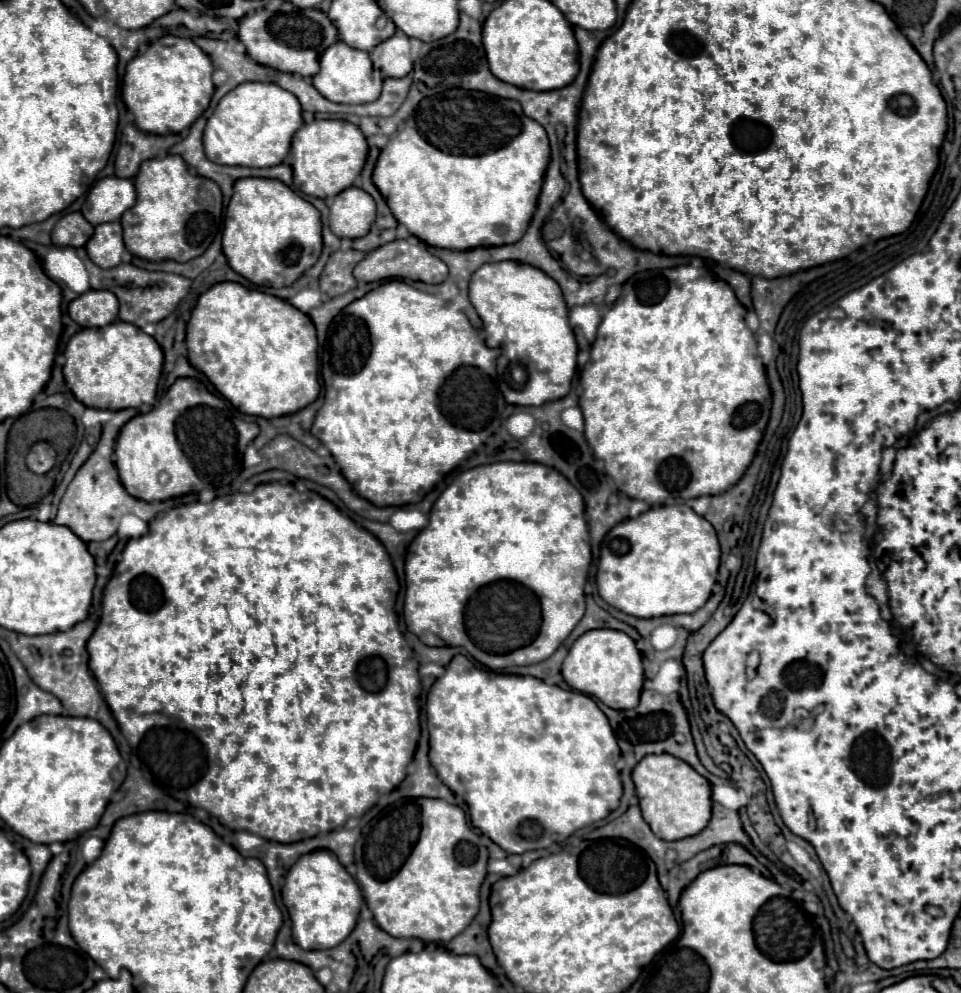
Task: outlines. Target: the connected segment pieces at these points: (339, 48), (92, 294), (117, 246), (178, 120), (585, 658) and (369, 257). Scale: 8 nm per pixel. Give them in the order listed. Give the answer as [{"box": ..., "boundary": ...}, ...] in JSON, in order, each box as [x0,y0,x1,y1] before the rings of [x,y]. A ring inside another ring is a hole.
[{"box":[312,40,382,104],"boundary":[[[338,40],[320,54],[320,72],[312,78],[312,84],[324,98],[332,102],[368,104],[378,100],[382,92],[382,74],[372,66],[368,52],[348,48],[342,40]]]},{"box":[68,290,118,328],"boundary":[[[88,290],[70,302],[68,314],[82,328],[102,328],[118,318],[118,300],[108,290]]]},{"box":[86,222,124,268],"boundary":[[[120,222],[98,224],[94,236],[86,244],[90,260],[100,268],[114,268],[120,264],[124,252]]]},{"box":[122,36,214,134],"boundary":[[[164,36],[156,42],[152,42],[144,54],[138,54],[126,66],[126,74],[124,74],[124,82],[122,82],[122,100],[128,106],[128,110],[134,114],[136,126],[142,132],[178,134],[178,132],[190,128],[210,106],[210,98],[214,94],[212,74],[214,74],[214,66],[210,62],[210,58],[192,40],[178,38],[178,36]]]},{"box":[562,630,644,710],"boundary":[[[592,630],[582,634],[572,644],[562,664],[562,676],[570,688],[592,696],[614,710],[636,708],[644,682],[640,652],[628,634],[618,630]]]},{"box":[354,240,448,284],"boundary":[[[392,240],[372,252],[366,254],[354,268],[354,276],[360,282],[376,282],[384,278],[404,278],[404,280],[420,280],[426,284],[440,284],[448,278],[448,268],[436,256],[432,256],[424,246],[414,246],[408,240]]]}]

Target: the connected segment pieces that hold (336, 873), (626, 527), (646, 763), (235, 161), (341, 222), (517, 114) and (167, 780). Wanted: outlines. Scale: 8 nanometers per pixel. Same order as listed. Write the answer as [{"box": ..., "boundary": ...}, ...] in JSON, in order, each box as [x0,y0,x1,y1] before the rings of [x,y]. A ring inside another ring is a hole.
[{"box":[282,850,362,950],"boundary":[[[314,850],[304,854],[286,874],[282,886],[282,902],[292,920],[292,938],[304,950],[324,950],[338,946],[356,926],[362,892],[356,880],[344,870],[336,854],[330,850]]]},{"box":[596,504,720,618],"boundary":[[[686,504],[656,506],[640,514],[638,518],[630,518],[616,524],[606,534],[600,546],[596,584],[604,602],[638,618],[690,614],[696,612],[700,606],[704,606],[706,600],[710,598],[718,574],[718,564],[720,564],[718,538],[712,524],[706,518],[698,516]]]},{"box":[632,754,712,840],"boundary":[[[668,754],[644,756],[632,770],[632,780],[640,800],[642,816],[660,840],[688,838],[708,824],[712,808],[710,784],[692,766],[684,764],[684,760],[676,760]]]},{"box":[204,82,302,168],"boundary":[[[244,82],[230,90],[216,106],[204,130],[204,152],[214,164],[268,168],[280,164],[294,132],[302,126],[302,110],[296,96],[272,82]]]},{"box":[328,188,376,238],"boundary":[[[346,188],[340,192],[332,206],[328,224],[338,238],[360,238],[366,236],[376,218],[376,204],[362,188]]]},{"box":[372,88,550,250],"boundary":[[[452,88],[420,102],[380,152],[372,180],[394,218],[404,224],[410,234],[428,246],[470,250],[478,246],[512,244],[522,238],[536,210],[548,160],[550,146],[544,128],[524,116],[518,102]]]},{"box":[88,482,420,844],"boundary":[[[268,482],[268,484],[258,484],[254,492],[246,494],[246,492],[238,492],[228,494],[222,497],[216,497],[216,500],[204,504],[204,502],[195,501],[189,504],[182,504],[172,508],[166,514],[158,514],[152,522],[148,523],[148,531],[140,540],[130,540],[122,552],[122,560],[118,562],[114,576],[108,580],[104,594],[102,594],[102,616],[100,622],[94,630],[94,634],[88,640],[88,652],[90,652],[90,670],[98,680],[98,686],[104,694],[106,704],[110,706],[124,738],[128,740],[128,744],[132,746],[134,754],[142,756],[140,760],[148,766],[148,770],[152,772],[152,782],[166,792],[168,796],[180,800],[180,802],[188,802],[196,808],[204,808],[210,816],[216,816],[220,820],[220,824],[228,826],[230,830],[246,830],[252,832],[256,836],[262,836],[266,840],[274,840],[280,844],[292,844],[292,842],[300,842],[306,838],[314,838],[316,834],[322,832],[330,832],[334,828],[340,828],[346,824],[348,818],[354,816],[362,816],[368,808],[372,808],[378,798],[382,794],[392,792],[406,776],[406,766],[414,756],[416,750],[416,742],[420,736],[420,724],[418,724],[418,694],[420,694],[420,676],[418,676],[418,660],[412,652],[412,648],[408,646],[408,642],[404,640],[402,632],[398,630],[398,620],[396,620],[396,612],[394,612],[394,602],[396,602],[396,592],[398,592],[398,580],[392,568],[392,562],[384,550],[384,546],[380,544],[380,540],[376,536],[372,536],[370,532],[366,532],[364,528],[356,526],[348,516],[340,514],[340,510],[328,502],[326,498],[322,498],[316,492],[298,492],[294,486],[290,484],[280,484],[280,482]]]}]

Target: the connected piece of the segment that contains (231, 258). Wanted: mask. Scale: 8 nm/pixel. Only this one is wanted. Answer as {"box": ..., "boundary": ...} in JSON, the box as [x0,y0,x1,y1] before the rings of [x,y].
{"box":[222,178,322,288],"boundary":[[[240,178],[226,208],[222,252],[234,272],[260,288],[284,288],[316,264],[322,252],[320,212],[272,178]]]}

